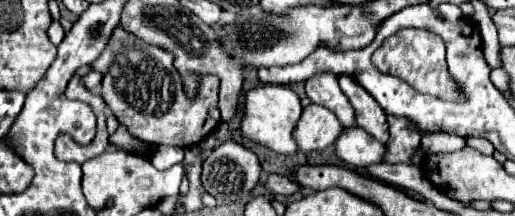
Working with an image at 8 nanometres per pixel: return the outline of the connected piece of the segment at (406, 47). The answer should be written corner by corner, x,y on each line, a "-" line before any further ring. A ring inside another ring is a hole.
401,29
373,53
373,65
381,69
381,73
391,73
393,77
401,77
409,85
413,85
419,93
441,97
447,101
461,101
461,89
453,77
449,77
449,69
445,63
445,43
431,31
425,29

